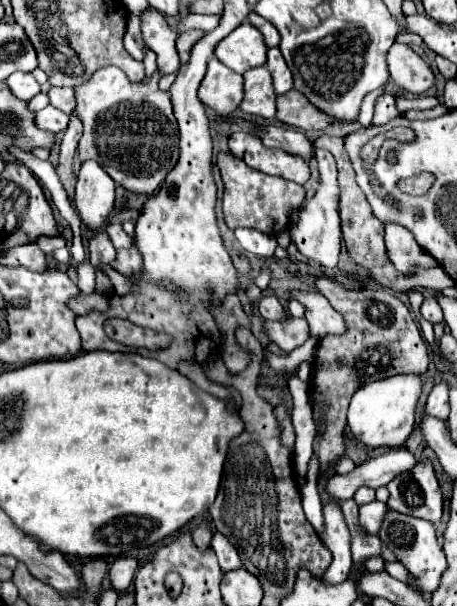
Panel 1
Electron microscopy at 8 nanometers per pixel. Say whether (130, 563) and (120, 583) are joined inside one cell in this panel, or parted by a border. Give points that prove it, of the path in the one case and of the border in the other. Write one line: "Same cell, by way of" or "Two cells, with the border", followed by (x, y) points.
Same cell, by way of (127, 573)

